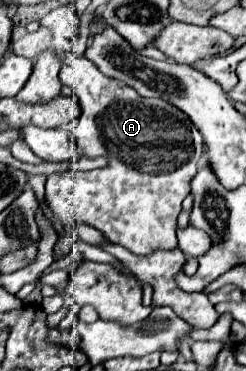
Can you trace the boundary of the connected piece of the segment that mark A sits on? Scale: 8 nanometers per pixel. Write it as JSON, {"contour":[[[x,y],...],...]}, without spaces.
{"contour":[[[67,52],[59,76],[63,84],[69,84],[75,90],[81,102],[81,116],[73,132],[77,144],[81,146],[81,152],[91,158],[107,156],[109,166],[91,172],[67,170],[67,172],[49,174],[45,182],[45,192],[53,214],[61,214],[63,210],[69,210],[75,222],[85,222],[93,226],[109,242],[119,244],[137,256],[149,256],[157,250],[177,248],[177,240],[175,240],[177,216],[181,212],[183,198],[191,192],[191,180],[197,174],[199,158],[203,154],[203,138],[199,136],[199,130],[191,124],[191,120],[187,120],[187,116],[183,116],[183,112],[179,112],[179,108],[159,98],[153,100],[141,98],[127,84],[103,76],[95,68],[95,64],[91,64],[85,56],[77,60],[73,54]]]}

